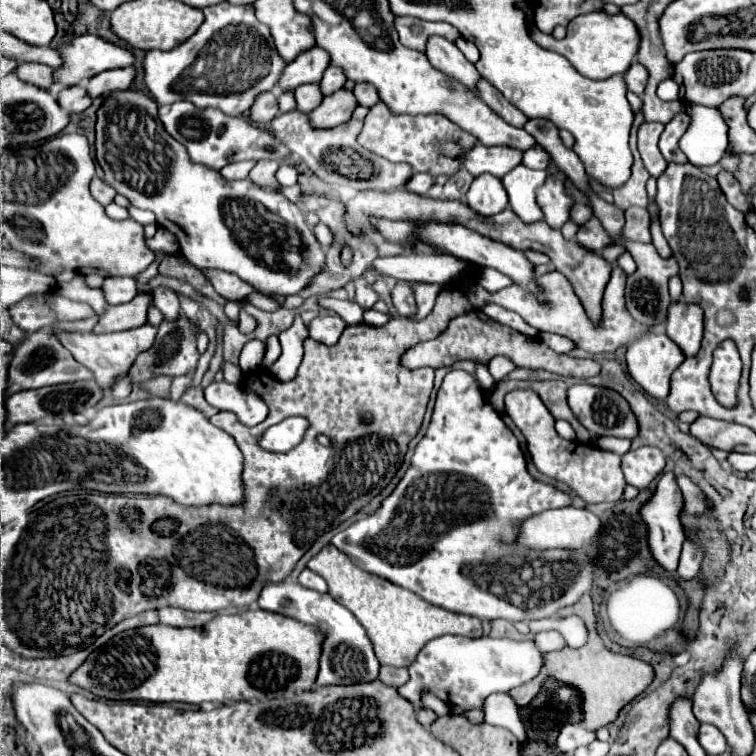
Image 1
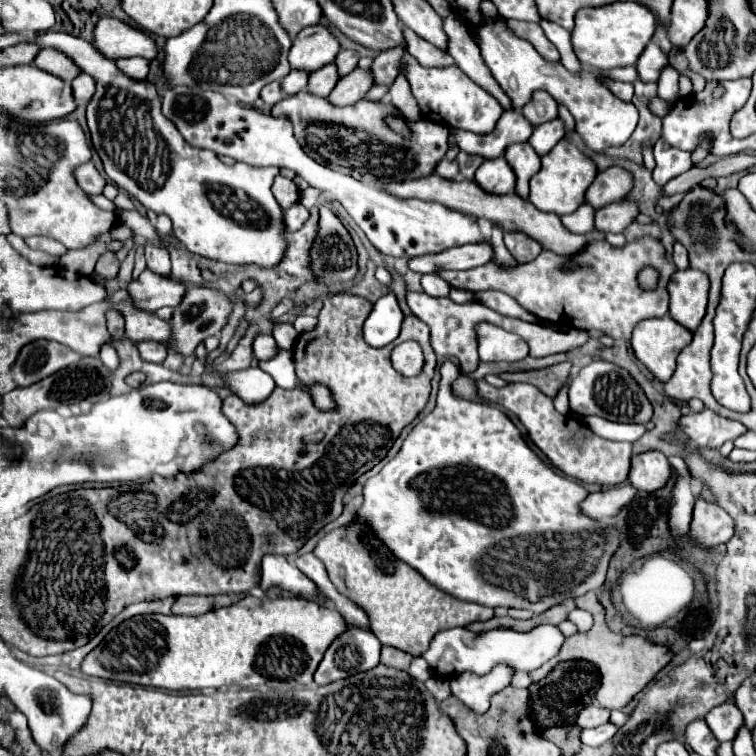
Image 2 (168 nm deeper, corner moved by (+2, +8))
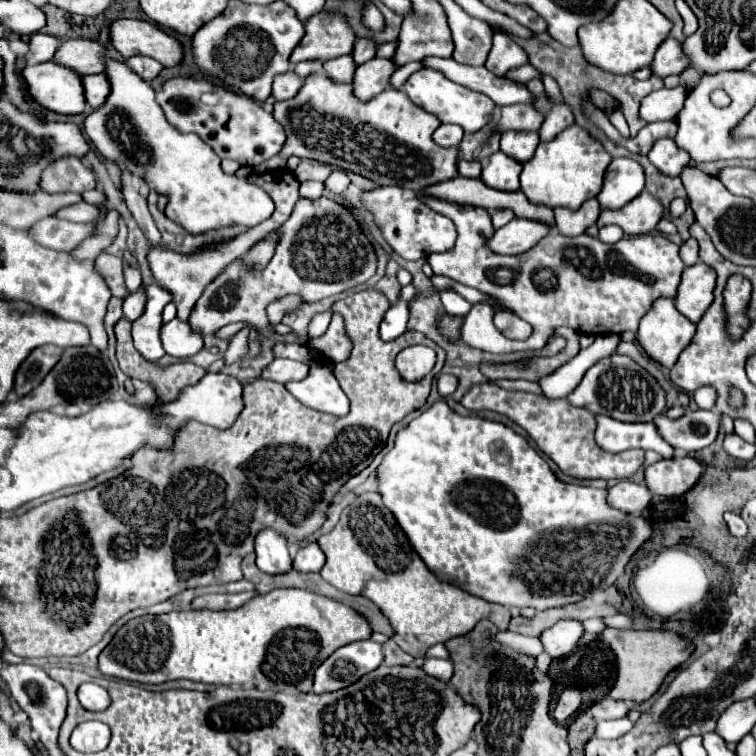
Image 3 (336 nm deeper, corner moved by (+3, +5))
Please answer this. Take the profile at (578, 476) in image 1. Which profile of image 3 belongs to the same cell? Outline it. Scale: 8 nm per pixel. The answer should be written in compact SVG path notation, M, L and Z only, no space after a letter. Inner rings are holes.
M494 382L474 384L464 398L460 400L468 410L494 410L508 416L520 428L528 432L528 436L536 442L536 446L556 462L556 466L572 478L578 480L622 480L630 478L644 460L644 450L624 450L620 454L612 454L602 450L594 442L596 420L588 410L578 410L568 404L568 400L550 400L528 392L508 392L498 388Z

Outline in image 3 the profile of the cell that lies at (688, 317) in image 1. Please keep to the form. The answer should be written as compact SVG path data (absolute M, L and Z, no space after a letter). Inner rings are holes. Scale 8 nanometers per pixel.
M702 262L684 268L678 286L678 296L674 298L678 312L684 314L690 322L698 324L698 320L710 306L710 300L714 300L712 296L714 282L716 282L714 270Z

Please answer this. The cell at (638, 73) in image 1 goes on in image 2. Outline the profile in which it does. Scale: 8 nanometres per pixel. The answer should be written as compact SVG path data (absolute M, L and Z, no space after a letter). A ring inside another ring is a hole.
M651 41L637 61L637 71L643 81L657 81L667 65L669 57L663 55L663 51L659 51L659 45L655 45L655 41Z

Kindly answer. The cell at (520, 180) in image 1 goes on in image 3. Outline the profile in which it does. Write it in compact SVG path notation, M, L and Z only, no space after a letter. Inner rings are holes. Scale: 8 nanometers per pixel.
M510 130L510 134L502 134L502 138L500 138L500 150L520 164L532 160L536 148L538 148L538 132L514 134Z

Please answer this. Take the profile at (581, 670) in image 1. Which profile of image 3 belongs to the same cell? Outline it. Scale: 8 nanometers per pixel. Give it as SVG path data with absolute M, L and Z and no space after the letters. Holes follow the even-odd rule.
M604 628L600 634L584 634L578 642L590 644L594 640L604 642L616 656L616 668L618 668L618 678L610 690L612 700L624 700L624 702L644 702L650 696L654 696L666 678L668 672L678 668L682 662L686 662L694 650L694 646L680 638L674 632L664 632L664 630L616 630L616 628Z

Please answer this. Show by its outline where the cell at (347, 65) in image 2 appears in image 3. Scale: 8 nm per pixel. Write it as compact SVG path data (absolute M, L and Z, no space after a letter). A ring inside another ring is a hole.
M356 40L354 50L352 50L352 56L354 56L356 66L372 60L374 54L376 54L376 46L374 46L370 40Z

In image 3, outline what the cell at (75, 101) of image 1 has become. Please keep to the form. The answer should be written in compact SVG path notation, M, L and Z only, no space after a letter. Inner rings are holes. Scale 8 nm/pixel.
M106 74L84 76L84 78L82 78L82 84L84 84L86 102L88 102L92 108L102 106L102 102L106 100L106 94L110 94L110 84L108 84Z

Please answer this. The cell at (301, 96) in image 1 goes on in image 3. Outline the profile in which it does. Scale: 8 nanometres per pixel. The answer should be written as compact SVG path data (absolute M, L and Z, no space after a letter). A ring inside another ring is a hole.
M340 56L340 58L334 58L334 60L328 60L324 64L324 72L330 80L338 82L338 84L350 84L352 82L352 76L354 76L354 60L348 56Z

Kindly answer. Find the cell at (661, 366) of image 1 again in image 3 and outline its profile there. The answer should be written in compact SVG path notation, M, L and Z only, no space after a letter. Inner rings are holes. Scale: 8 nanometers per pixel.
M662 298L654 302L650 314L646 314L638 326L636 340L646 354L664 368L672 368L680 352L692 342L696 326L682 316L674 300Z

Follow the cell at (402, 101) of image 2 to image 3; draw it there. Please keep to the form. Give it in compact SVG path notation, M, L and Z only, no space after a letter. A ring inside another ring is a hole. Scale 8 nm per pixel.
M434 56L422 58L422 66L438 70L448 80L490 96L500 108L508 104L530 102L530 92L526 90L524 84L498 78L490 74L484 66L468 66L468 64L456 62L454 58L434 58Z

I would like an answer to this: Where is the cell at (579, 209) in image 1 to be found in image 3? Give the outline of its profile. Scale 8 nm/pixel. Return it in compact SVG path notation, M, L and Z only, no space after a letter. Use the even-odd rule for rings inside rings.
M614 158L596 200L602 208L622 208L644 190L644 170L630 158Z

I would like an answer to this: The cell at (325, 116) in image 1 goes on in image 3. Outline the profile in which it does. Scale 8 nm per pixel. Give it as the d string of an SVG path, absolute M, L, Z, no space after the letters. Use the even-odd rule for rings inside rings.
M372 58L370 62L356 68L354 80L352 80L352 92L360 102L366 102L388 88L388 78L396 70L396 66L390 60L384 58Z

